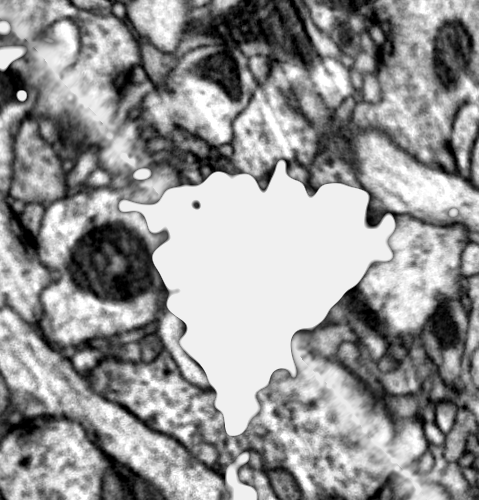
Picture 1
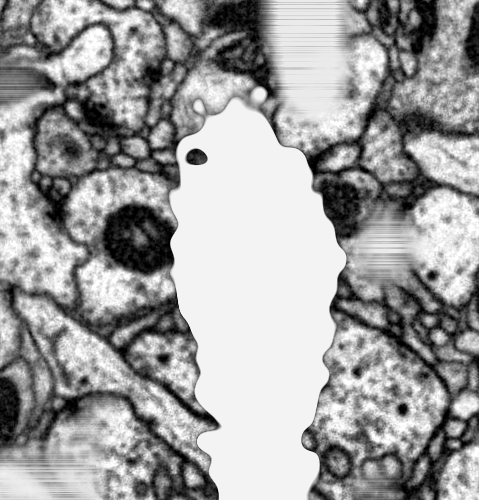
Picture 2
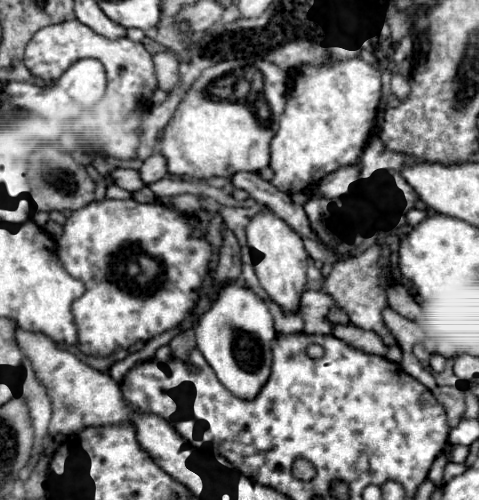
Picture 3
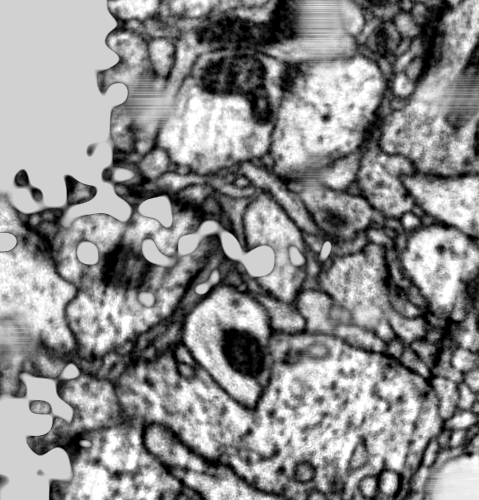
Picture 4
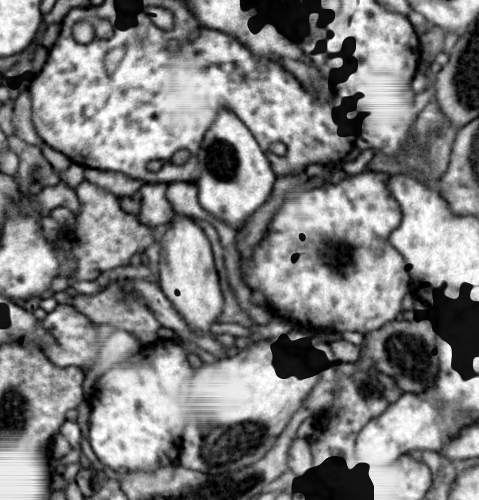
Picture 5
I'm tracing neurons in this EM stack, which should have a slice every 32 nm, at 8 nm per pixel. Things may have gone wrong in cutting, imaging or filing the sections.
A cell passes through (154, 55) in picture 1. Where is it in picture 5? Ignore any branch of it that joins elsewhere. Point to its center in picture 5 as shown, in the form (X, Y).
(300, 459)

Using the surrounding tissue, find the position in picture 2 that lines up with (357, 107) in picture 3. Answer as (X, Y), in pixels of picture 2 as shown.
(364, 79)

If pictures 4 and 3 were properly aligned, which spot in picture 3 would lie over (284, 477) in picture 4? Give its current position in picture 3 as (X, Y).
(282, 473)

